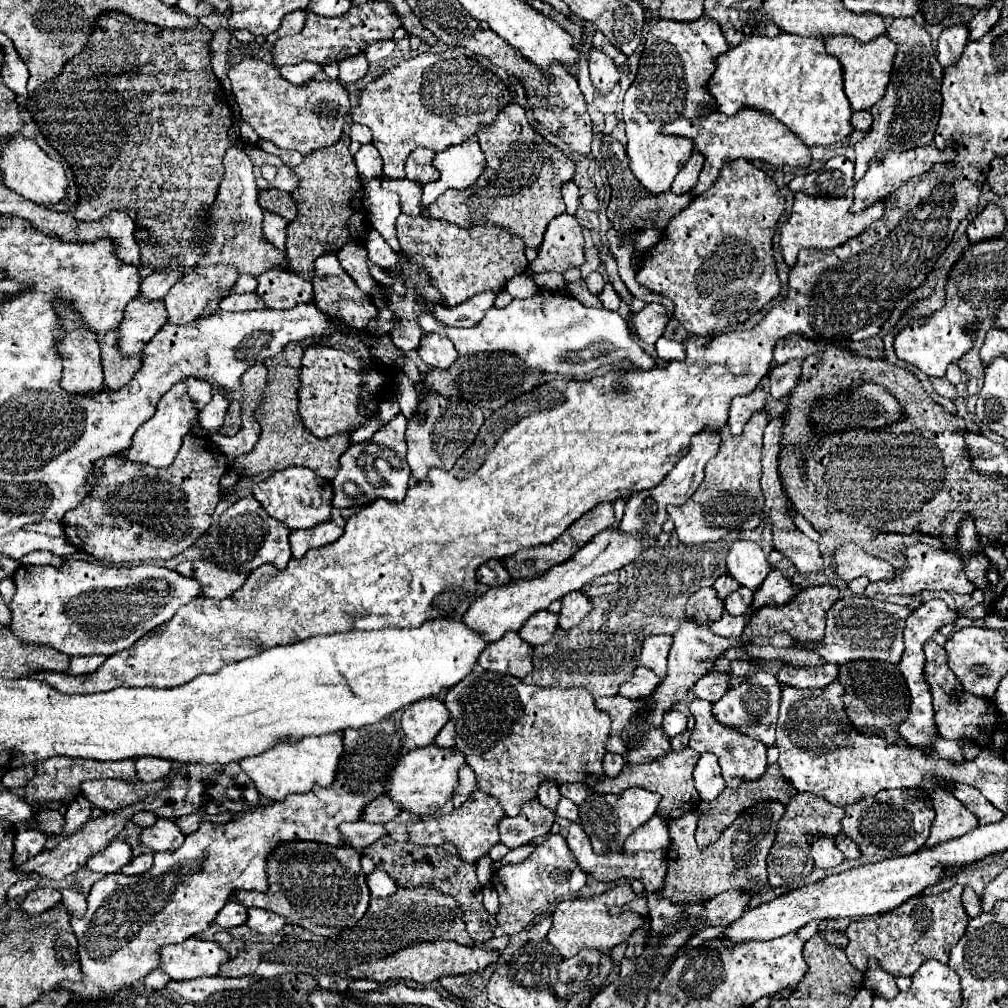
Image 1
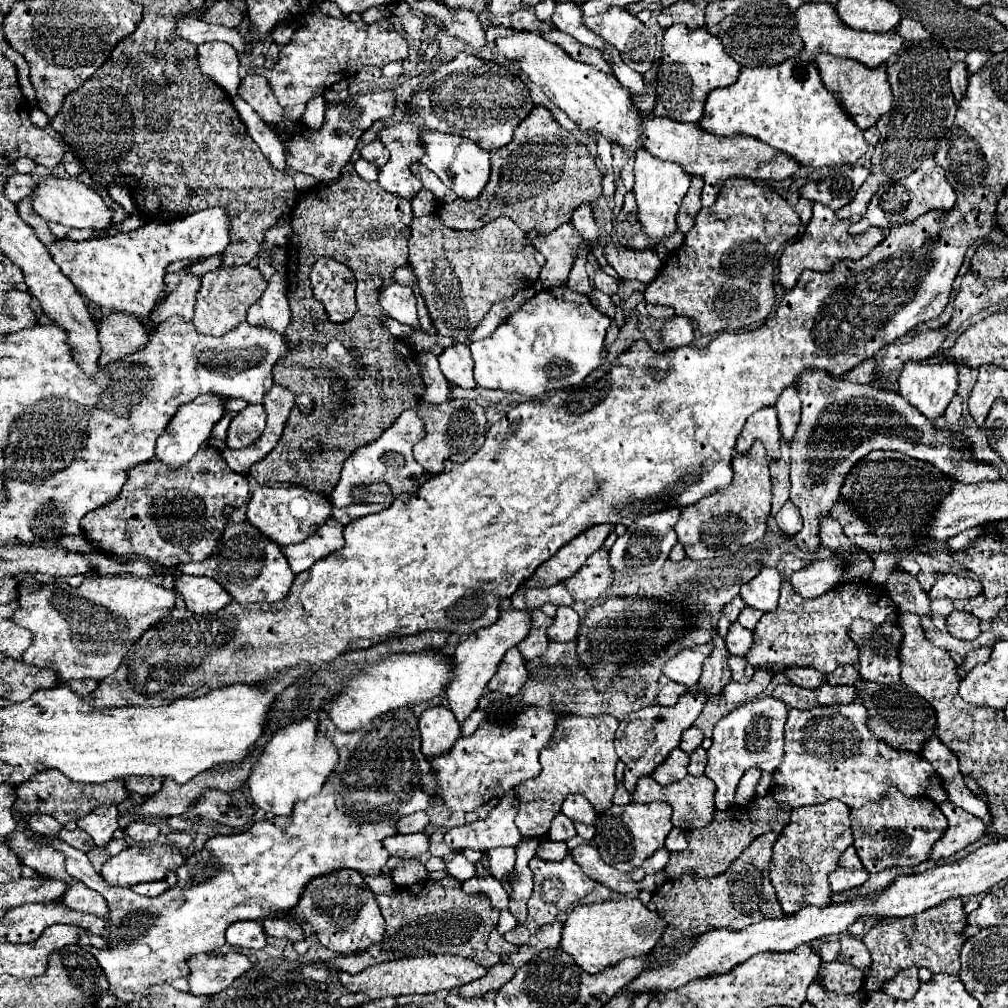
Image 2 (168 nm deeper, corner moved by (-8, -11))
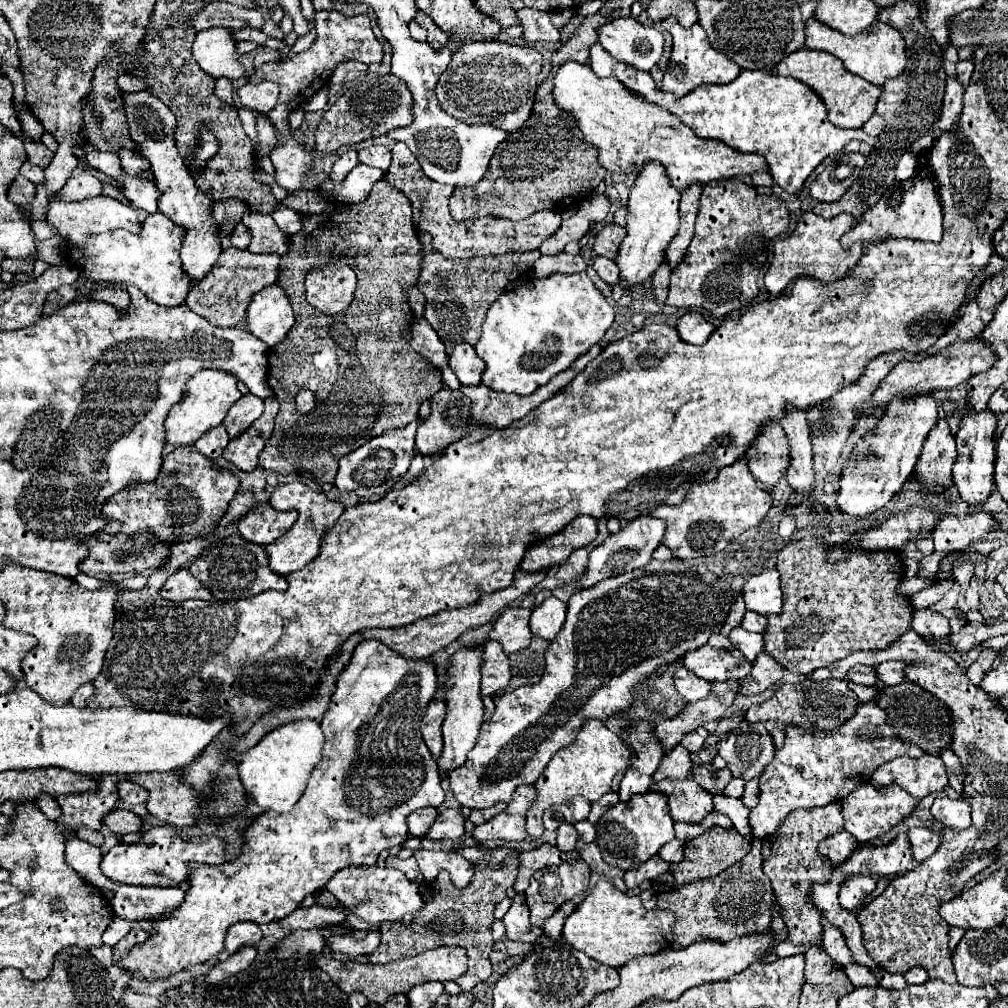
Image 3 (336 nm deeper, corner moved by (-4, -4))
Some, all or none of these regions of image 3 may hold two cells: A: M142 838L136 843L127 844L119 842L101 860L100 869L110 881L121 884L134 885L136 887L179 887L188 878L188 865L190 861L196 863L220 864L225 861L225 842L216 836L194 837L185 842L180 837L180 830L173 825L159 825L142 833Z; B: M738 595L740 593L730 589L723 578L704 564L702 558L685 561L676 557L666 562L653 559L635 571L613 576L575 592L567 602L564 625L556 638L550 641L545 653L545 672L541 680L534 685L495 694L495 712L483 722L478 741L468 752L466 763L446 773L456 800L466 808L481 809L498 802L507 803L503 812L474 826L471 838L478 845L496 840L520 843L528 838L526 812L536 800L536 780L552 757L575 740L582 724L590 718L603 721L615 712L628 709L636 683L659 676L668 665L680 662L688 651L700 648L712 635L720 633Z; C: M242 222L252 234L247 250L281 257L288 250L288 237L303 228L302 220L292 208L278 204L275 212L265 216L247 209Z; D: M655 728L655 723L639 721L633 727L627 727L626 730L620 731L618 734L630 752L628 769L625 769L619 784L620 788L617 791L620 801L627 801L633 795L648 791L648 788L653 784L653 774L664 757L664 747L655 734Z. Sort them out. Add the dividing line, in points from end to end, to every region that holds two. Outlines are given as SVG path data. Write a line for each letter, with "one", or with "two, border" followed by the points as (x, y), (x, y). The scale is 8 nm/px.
A: one
B: two, border (533, 785), (522, 784), (517, 786), (508, 803)
C: two, border (271, 215), (273, 221), (287, 237)
D: one

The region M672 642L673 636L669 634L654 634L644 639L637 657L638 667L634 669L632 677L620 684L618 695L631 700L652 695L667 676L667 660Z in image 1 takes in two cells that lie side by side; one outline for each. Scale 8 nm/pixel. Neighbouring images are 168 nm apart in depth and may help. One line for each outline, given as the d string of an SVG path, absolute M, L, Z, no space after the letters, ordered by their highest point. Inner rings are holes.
M654 634L644 639L640 655L637 657L638 666L646 667L659 680L667 676L667 660L670 653L673 636L669 634Z
M638 666L634 669L632 677L623 681L618 687L618 695L631 700L652 695L655 688L661 683L652 670Z

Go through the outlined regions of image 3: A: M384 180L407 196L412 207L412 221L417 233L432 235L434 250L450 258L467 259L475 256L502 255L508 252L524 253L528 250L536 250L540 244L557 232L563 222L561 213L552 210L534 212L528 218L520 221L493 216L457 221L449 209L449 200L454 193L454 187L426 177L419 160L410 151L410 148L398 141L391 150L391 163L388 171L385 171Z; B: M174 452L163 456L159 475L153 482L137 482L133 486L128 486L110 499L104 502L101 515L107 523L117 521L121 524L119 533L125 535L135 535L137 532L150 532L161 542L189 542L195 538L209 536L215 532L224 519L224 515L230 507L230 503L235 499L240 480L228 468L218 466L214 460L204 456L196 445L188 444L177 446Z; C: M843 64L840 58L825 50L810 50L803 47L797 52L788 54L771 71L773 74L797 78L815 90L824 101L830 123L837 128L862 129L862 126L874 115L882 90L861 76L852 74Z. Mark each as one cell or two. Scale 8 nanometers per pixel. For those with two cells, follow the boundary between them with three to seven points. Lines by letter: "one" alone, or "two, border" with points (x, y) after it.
A: one
B: one
C: one

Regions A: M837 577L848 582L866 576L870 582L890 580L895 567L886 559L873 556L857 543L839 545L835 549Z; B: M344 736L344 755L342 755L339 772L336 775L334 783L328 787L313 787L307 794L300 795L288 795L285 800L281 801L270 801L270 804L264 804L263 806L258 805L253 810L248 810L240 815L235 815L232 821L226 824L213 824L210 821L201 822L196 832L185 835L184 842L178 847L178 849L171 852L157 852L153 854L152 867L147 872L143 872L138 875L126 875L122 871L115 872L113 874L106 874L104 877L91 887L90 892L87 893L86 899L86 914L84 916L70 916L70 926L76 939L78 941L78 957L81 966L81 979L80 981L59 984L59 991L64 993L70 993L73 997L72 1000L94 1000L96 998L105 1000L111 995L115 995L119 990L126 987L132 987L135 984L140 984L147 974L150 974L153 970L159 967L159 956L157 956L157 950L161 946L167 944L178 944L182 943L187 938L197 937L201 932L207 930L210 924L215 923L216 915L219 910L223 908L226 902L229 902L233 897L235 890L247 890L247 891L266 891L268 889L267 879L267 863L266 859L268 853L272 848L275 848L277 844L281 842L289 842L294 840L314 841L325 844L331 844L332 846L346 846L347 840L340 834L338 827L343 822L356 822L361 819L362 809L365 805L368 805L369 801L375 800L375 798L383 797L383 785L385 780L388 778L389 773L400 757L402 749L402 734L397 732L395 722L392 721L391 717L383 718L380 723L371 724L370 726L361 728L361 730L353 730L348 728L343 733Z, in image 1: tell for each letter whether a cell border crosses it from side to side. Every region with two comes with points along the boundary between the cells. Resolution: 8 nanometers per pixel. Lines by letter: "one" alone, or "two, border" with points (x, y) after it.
A: one
B: one

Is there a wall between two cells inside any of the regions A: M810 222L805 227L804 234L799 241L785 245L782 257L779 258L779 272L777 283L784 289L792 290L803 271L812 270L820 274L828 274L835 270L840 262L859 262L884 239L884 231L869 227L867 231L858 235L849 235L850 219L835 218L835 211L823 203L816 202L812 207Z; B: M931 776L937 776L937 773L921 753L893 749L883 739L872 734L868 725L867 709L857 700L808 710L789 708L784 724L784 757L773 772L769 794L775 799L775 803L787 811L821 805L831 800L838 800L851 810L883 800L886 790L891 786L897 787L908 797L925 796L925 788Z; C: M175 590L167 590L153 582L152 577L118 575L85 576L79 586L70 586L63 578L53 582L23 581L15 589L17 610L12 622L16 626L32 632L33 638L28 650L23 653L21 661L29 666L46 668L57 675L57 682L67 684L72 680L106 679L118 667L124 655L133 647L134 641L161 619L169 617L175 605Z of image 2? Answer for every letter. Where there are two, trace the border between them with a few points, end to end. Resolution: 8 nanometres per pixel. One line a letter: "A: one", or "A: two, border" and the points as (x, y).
A: one
B: one
C: one

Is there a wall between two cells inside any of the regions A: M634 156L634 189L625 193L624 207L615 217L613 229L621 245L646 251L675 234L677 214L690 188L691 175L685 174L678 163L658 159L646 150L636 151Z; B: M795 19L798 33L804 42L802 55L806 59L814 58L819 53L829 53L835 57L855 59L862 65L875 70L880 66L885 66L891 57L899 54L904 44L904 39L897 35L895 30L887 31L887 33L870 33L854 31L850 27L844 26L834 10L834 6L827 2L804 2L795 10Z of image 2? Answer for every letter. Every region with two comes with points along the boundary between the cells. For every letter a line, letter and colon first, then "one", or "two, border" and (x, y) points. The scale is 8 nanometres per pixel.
A: two, border (632, 191), (636, 205), (636, 220), (639, 223), (640, 232), (652, 246)
B: one

